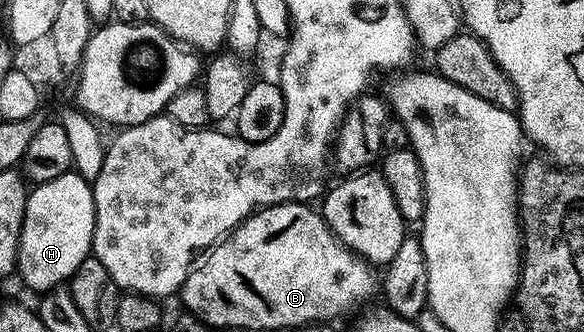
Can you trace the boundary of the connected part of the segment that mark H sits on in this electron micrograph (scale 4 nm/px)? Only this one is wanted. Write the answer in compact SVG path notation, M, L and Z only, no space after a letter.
M76 172L31 187L26 198L16 272L36 294L65 285L94 247L94 190L91 181Z

